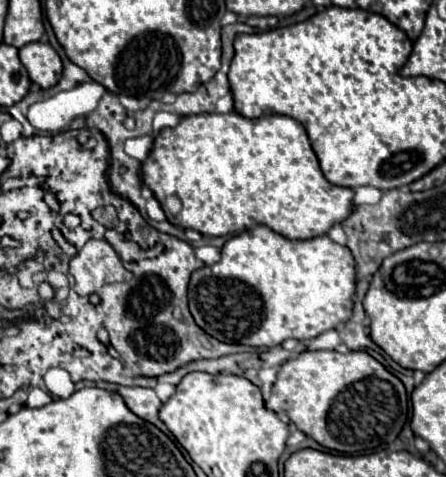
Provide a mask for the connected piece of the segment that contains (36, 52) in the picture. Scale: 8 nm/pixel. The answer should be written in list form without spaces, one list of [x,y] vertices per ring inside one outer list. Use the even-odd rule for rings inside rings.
[[[31,42],[19,48],[19,58],[29,72],[29,78],[41,88],[51,88],[61,80],[63,64],[59,54],[43,42]]]

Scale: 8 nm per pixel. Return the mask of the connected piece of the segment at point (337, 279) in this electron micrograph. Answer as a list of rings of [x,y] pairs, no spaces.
[[[253,226],[225,242],[217,264],[203,266],[193,272],[189,282],[189,310],[195,322],[221,342],[271,348],[283,344],[287,338],[315,338],[351,318],[351,296],[355,294],[357,280],[353,266],[355,260],[351,250],[339,246],[329,236],[289,240],[267,226]]]

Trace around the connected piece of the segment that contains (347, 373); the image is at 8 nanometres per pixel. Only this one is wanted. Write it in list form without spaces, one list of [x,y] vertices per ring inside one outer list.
[[[305,350],[295,360],[281,364],[271,398],[265,404],[279,416],[287,416],[301,432],[321,446],[343,452],[375,452],[393,442],[407,422],[407,392],[403,382],[367,352]]]

